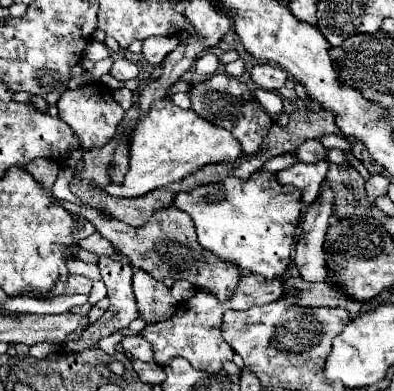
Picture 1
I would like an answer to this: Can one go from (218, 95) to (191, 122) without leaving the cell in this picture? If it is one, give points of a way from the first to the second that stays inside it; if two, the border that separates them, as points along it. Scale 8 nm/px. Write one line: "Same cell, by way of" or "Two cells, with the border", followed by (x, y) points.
Two cells, with the border (192, 108), (199, 117), (230, 131), (241, 142), (244, 154)

